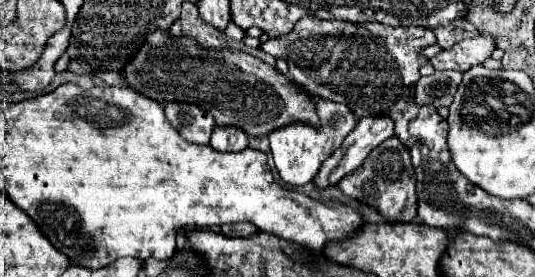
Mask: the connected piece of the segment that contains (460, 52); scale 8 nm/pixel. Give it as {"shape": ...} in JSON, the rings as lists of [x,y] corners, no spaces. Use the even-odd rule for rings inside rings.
{"shape":[[[477,35],[477,37],[471,37],[471,39],[455,43],[451,49],[441,51],[439,55],[431,57],[429,63],[437,71],[455,69],[459,73],[465,73],[475,65],[483,65],[483,61],[487,57],[491,57],[493,49],[495,49],[495,41],[491,37]]]}

